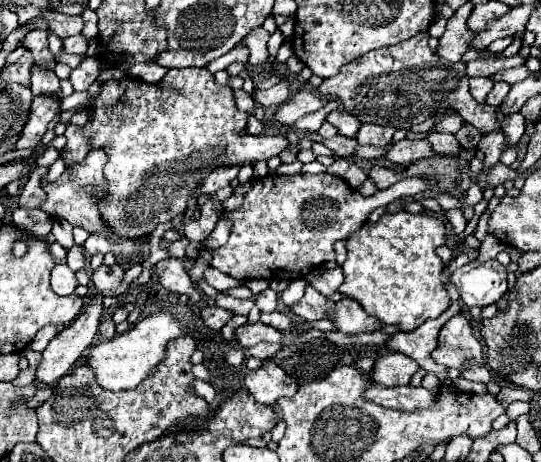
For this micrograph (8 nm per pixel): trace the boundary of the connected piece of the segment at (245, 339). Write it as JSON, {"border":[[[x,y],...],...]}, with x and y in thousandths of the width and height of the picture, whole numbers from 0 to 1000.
{"border":[[[471,697],[471,701],[453,701],[438,714],[438,732],[442,732],[442,745],[449,753],[460,753],[475,740],[505,740],[505,745],[519,745],[523,749],[523,723],[505,710],[505,706],[494,706],[486,697]]]}

